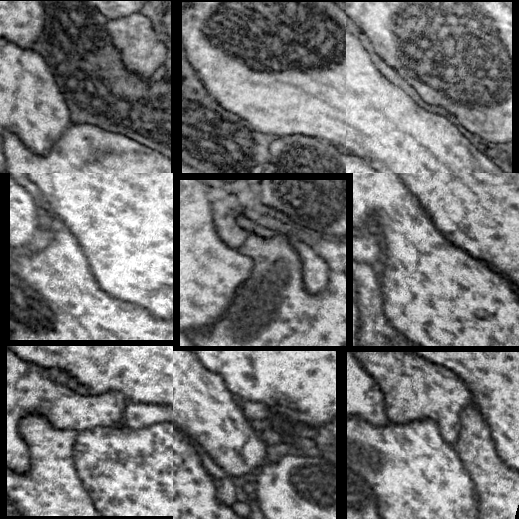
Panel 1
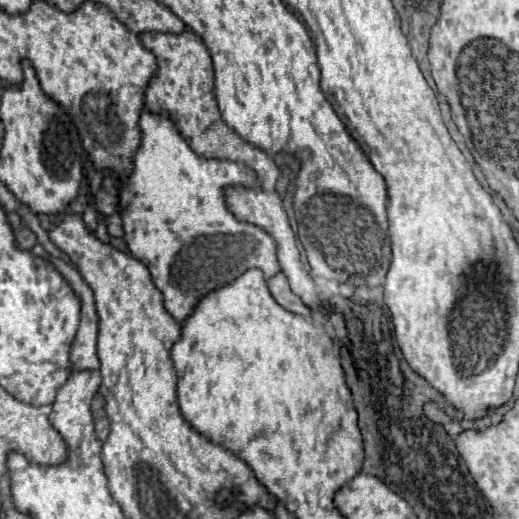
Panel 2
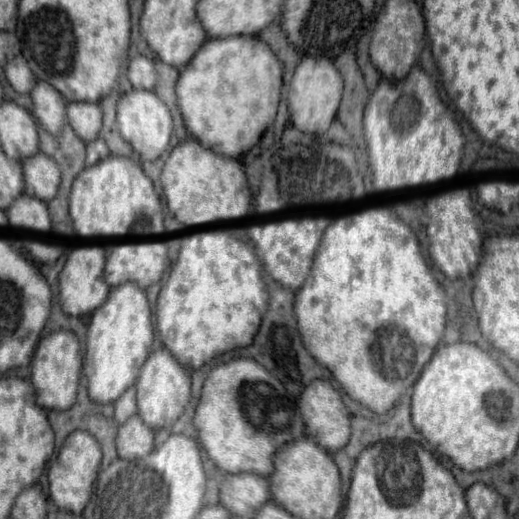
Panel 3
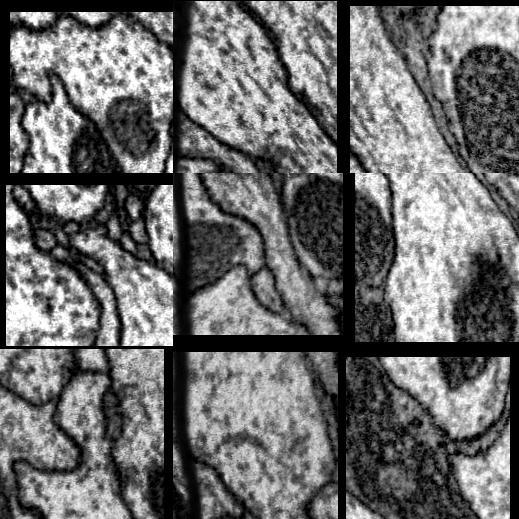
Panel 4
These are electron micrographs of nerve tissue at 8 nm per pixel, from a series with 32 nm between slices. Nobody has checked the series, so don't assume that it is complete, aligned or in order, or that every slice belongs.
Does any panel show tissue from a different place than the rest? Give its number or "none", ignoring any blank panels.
3

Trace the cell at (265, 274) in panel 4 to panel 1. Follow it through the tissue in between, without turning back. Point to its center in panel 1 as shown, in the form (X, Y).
(226, 211)

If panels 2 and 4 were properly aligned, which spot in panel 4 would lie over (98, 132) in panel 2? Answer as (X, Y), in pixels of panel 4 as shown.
(128, 139)

